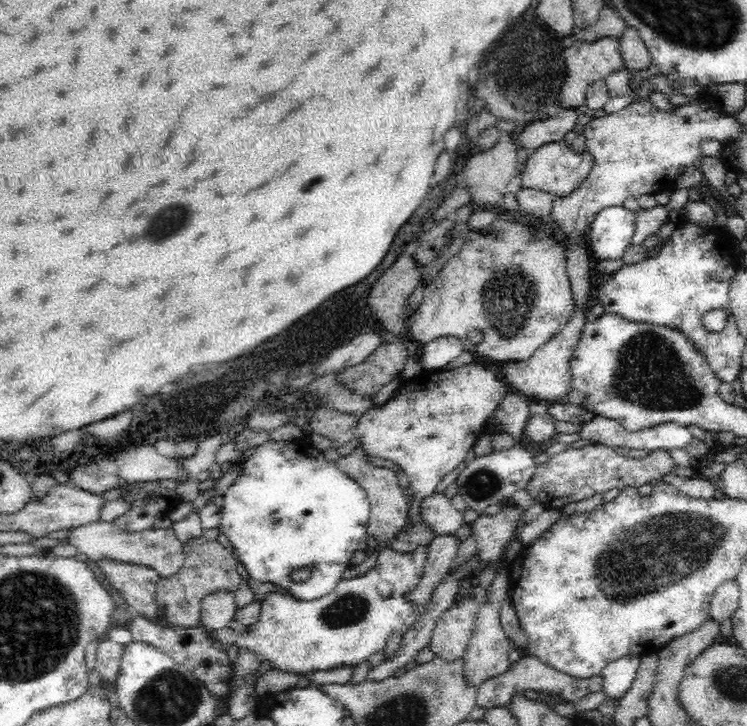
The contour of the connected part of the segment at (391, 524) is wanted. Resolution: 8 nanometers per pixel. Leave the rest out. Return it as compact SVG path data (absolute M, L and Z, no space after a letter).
M358 446L350 456L344 456L344 458L338 458L336 460L336 466L346 474L350 476L352 480L356 480L366 492L368 492L368 498L370 498L370 504L372 504L372 512L370 512L370 520L368 520L368 536L374 536L378 540L378 544L388 544L392 542L394 538L398 538L398 534L402 534L404 526L406 526L406 520L410 518L408 512L410 512L410 502L408 502L408 496L404 494L404 488L398 486L398 480L396 480L396 472L388 470L388 468L380 468L380 466L372 466L368 464L366 460L366 452L362 446Z

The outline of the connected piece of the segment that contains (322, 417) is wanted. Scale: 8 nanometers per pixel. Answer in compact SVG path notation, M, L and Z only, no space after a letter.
M320 406L314 410L314 416L308 422L312 426L312 434L326 436L328 440L334 442L334 448L338 450L340 446L356 438L356 426L360 418L352 414L340 414L336 410Z

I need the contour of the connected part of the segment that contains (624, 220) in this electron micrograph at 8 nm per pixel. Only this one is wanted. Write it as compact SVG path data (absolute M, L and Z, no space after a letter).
M612 206L596 214L588 230L588 248L590 254L600 262L604 260L622 260L624 250L632 244L636 214L624 206Z

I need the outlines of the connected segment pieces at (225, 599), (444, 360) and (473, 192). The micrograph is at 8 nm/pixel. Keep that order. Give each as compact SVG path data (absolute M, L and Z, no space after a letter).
M218 590L208 594L202 602L202 614L198 618L198 626L206 628L208 632L216 632L228 628L228 624L236 618L236 602L234 592Z
M446 336L446 338L436 338L428 344L422 344L422 350L424 352L420 356L420 362L424 370L442 370L464 352L464 346L460 338Z
M502 132L500 138L498 138L498 142L496 142L492 148L488 148L488 150L484 150L484 152L468 158L468 162L466 162L466 166L464 166L464 178L466 178L466 180L464 180L462 184L468 186L470 202L474 202L476 208L502 210L502 198L504 198L504 194L508 192L506 186L508 186L508 182L510 182L514 176L520 174L520 172L516 170L518 144L520 144L520 140L514 140L512 136L508 136L508 132Z

